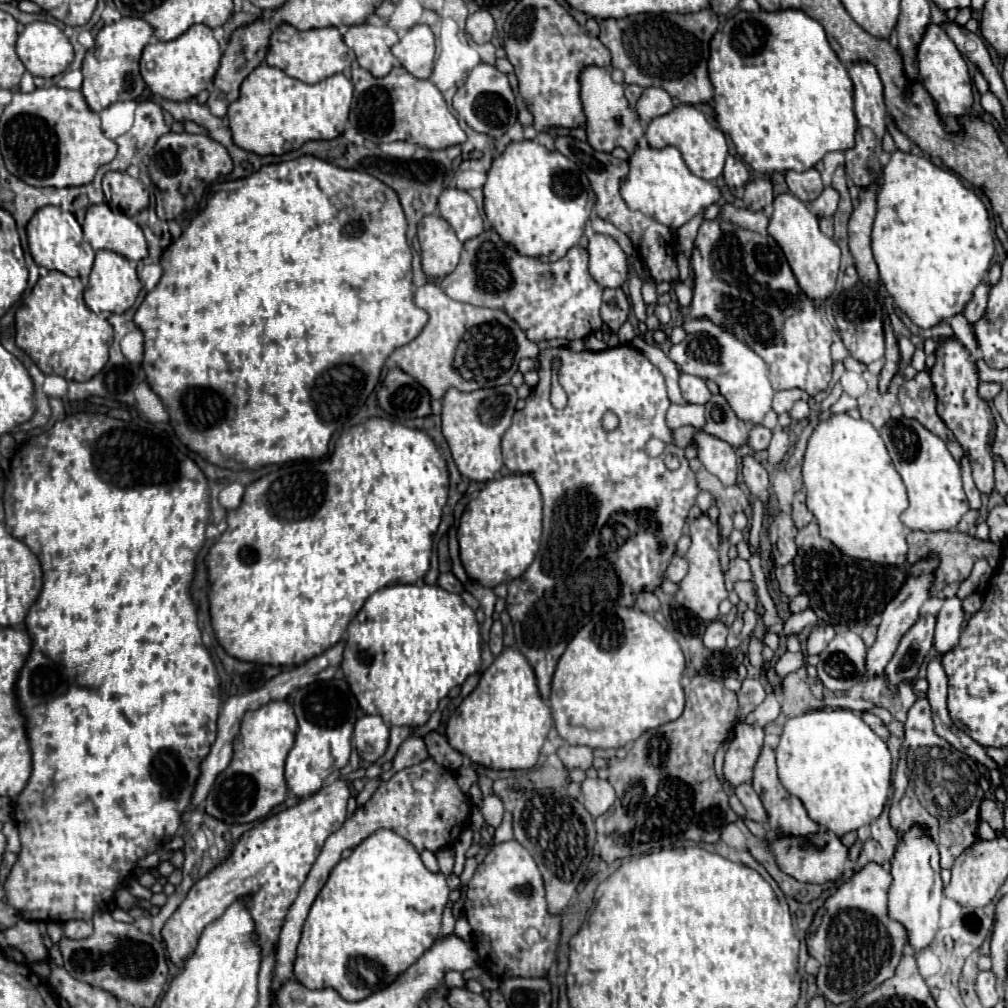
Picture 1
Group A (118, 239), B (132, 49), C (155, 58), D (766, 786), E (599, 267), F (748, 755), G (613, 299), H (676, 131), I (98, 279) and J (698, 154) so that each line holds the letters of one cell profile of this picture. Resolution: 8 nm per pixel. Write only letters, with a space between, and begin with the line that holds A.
A
B
C
D
E
F
G
H J
I

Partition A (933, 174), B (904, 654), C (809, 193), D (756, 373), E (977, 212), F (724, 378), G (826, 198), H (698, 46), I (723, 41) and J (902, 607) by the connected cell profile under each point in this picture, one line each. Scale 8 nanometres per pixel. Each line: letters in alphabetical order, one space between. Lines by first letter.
A E
B
C
D F
G
H
I
J

